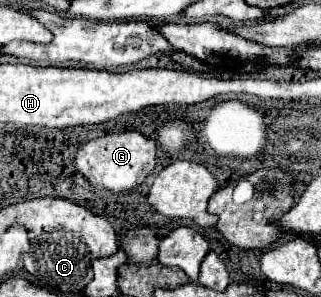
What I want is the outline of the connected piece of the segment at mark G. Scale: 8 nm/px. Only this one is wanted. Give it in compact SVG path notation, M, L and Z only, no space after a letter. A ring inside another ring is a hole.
M125 130L117 134L105 134L81 146L75 156L75 166L77 166L77 172L83 174L95 190L125 194L135 190L153 172L155 152L157 152L157 146L151 138L135 130Z

